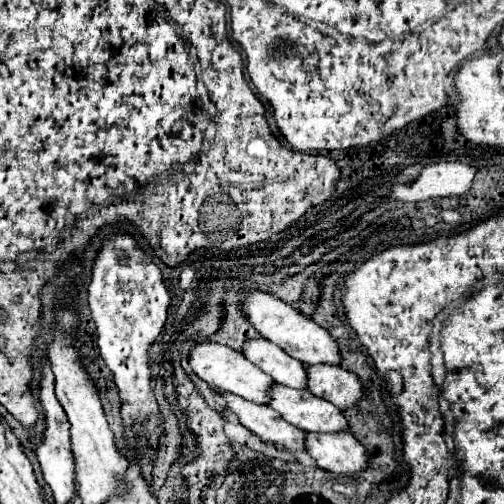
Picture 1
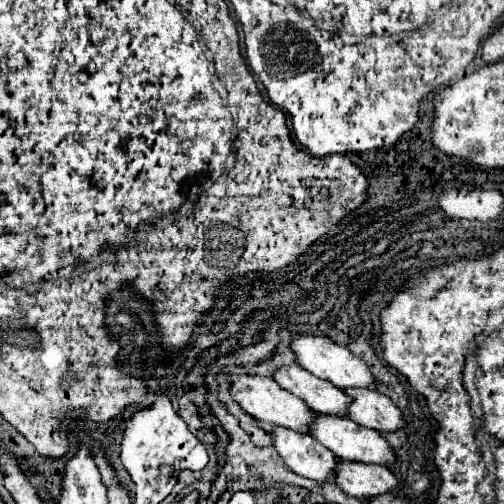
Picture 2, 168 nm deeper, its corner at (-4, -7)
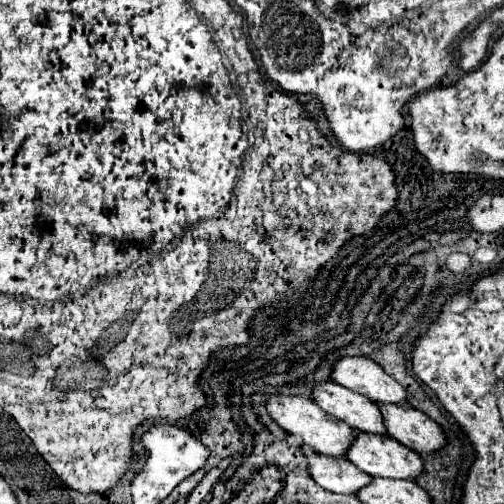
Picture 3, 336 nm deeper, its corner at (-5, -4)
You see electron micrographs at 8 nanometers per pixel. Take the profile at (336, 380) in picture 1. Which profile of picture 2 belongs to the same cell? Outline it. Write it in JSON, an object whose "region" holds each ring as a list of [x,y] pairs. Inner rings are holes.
{"region":[[[349,387],[343,393],[351,397],[347,415],[357,425],[377,431],[397,431],[403,427],[401,411],[387,395],[367,387]]]}

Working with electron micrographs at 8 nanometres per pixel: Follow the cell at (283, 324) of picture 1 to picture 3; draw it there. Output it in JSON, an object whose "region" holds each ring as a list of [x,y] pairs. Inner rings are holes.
{"region":[[[346,356],[334,364],[332,380],[348,390],[364,394],[376,404],[408,406],[408,392],[388,376],[374,360],[364,356]]]}

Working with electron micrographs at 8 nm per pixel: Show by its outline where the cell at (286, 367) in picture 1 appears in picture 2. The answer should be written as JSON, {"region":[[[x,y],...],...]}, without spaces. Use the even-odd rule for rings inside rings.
{"region":[[[283,365],[275,369],[273,379],[299,399],[303,399],[313,411],[317,413],[333,413],[333,415],[347,415],[349,397],[343,395],[341,389],[337,389],[333,383],[323,381],[309,371],[305,371],[301,365]]]}

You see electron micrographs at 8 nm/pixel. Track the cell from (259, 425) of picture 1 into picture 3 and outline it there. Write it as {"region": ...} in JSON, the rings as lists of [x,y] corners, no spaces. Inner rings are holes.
{"region":[[[316,452],[308,454],[312,478],[330,492],[336,494],[358,494],[364,486],[372,482],[372,476],[358,470],[348,460],[330,460],[330,456],[318,456]]]}

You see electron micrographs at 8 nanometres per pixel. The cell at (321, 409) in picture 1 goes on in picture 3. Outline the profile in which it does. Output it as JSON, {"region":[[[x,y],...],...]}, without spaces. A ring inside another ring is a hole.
{"region":[[[358,432],[358,440],[354,440],[354,448],[350,448],[348,460],[362,472],[380,478],[416,480],[424,472],[424,462],[416,452],[404,448],[394,438],[366,436],[364,432]]]}

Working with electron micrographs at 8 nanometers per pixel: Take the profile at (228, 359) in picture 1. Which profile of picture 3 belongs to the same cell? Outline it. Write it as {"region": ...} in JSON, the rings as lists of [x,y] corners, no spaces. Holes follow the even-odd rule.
{"region":[[[270,396],[268,412],[288,434],[300,436],[306,446],[310,446],[314,452],[324,454],[324,456],[346,458],[346,452],[348,452],[348,448],[352,446],[352,442],[356,438],[356,432],[348,424],[344,424],[342,420],[326,414],[316,402],[312,402],[308,398],[300,398],[300,396]]]}

